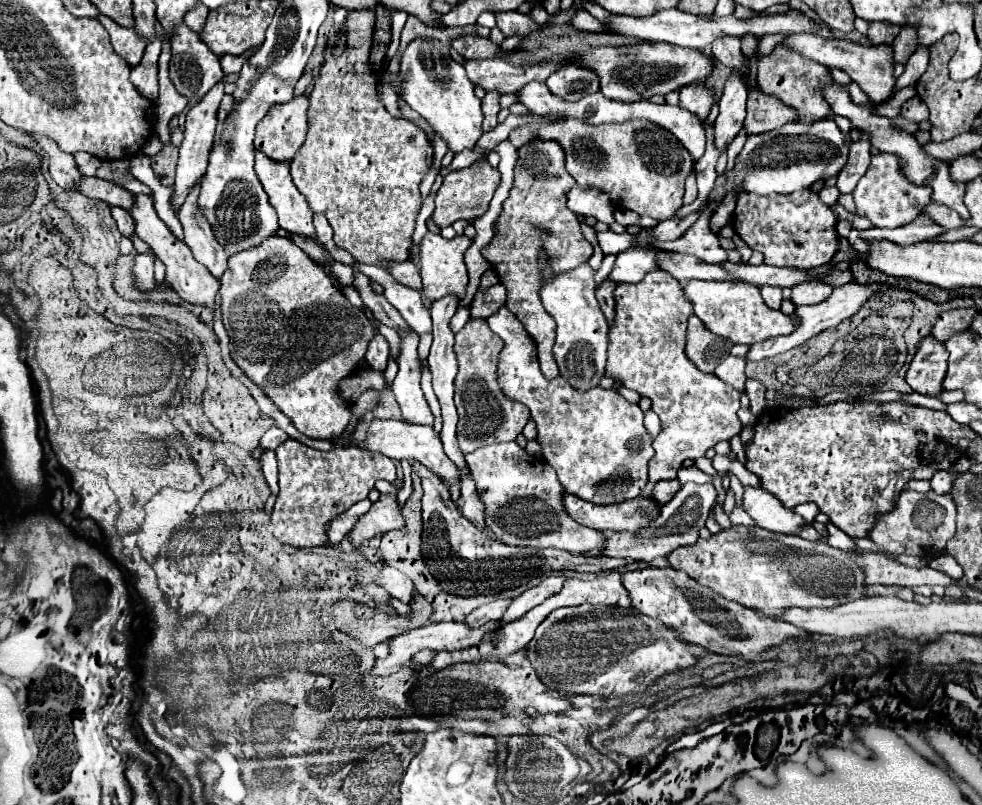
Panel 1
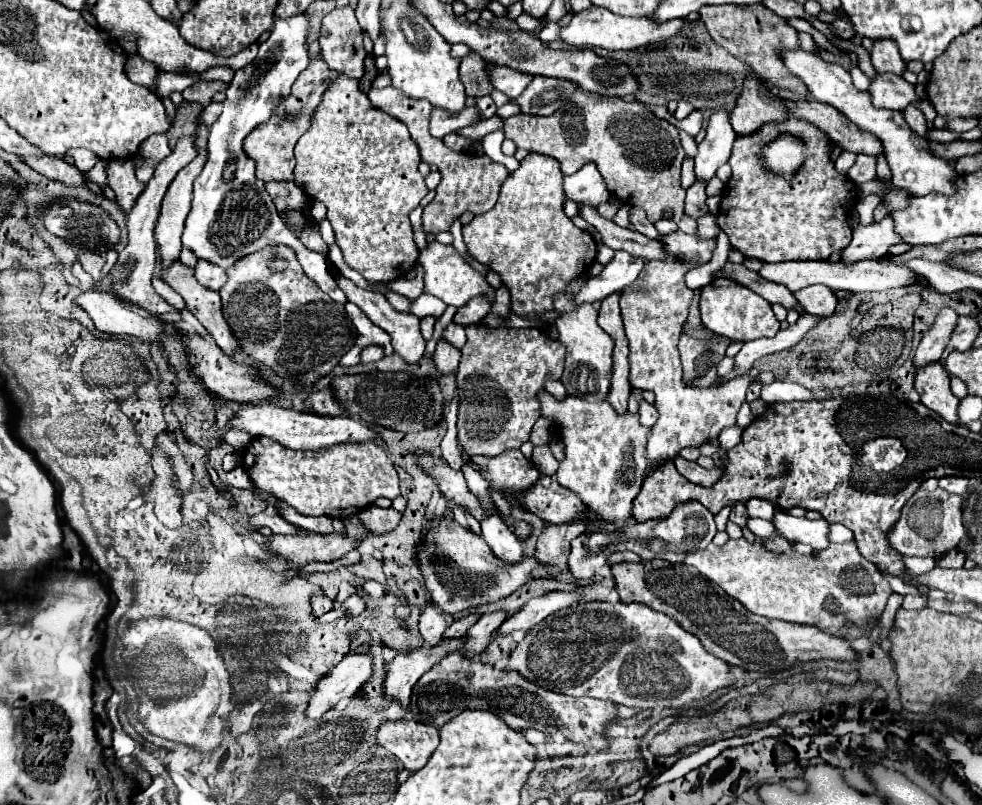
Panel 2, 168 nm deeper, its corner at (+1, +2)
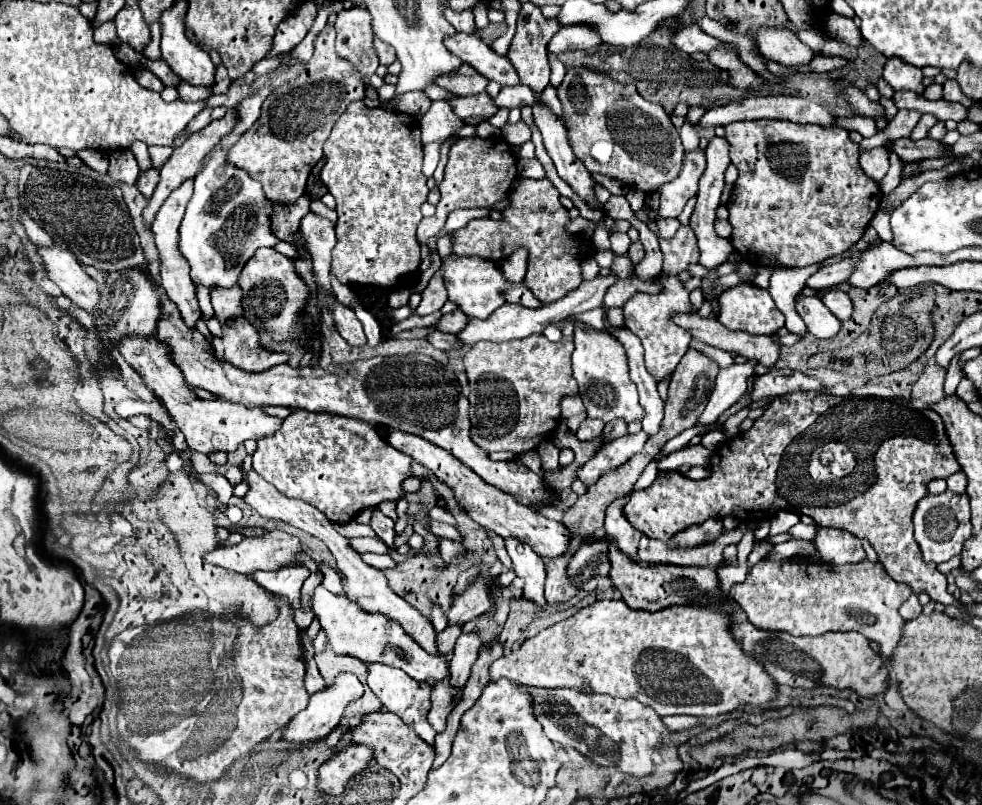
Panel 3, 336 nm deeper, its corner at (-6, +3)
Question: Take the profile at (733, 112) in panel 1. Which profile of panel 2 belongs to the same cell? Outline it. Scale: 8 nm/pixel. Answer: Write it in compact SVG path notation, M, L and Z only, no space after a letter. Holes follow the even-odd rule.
M722 108L710 116L706 138L698 144L696 162L696 176L710 180L716 170L728 162L732 154L732 144L736 140L736 132L730 126L730 110Z

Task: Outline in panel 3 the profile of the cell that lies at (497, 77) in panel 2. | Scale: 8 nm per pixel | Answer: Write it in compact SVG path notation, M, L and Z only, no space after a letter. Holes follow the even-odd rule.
M455 33L445 37L445 47L459 57L463 63L477 69L489 81L497 81L501 85L517 85L517 71L513 69L507 57L497 55L489 45L485 45L477 35Z

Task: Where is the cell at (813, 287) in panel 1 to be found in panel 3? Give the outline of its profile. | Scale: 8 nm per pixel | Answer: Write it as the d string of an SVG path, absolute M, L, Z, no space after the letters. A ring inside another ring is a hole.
M827 291L823 293L821 301L831 309L831 313L841 319L841 321L847 321L851 315L853 315L853 303L851 303L851 297L845 293L845 291Z

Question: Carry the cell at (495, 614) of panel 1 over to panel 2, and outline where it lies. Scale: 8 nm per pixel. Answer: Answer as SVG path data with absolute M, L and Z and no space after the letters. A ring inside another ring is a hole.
M472 612L472 614L466 614L466 616L458 618L458 620L454 620L454 622L448 626L448 630L446 630L446 638L458 638L458 636L464 636L464 634L468 632L468 628L470 628L472 624L478 622L478 618L480 618L480 614Z

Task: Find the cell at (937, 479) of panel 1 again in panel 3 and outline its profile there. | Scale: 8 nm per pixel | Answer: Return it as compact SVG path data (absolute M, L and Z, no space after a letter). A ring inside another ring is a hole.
M957 471L957 473L949 475L947 485L949 485L949 491L953 491L953 493L965 493L965 473Z

